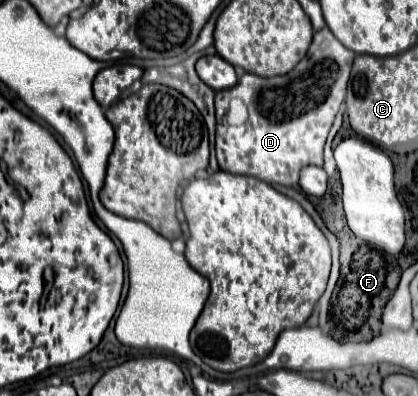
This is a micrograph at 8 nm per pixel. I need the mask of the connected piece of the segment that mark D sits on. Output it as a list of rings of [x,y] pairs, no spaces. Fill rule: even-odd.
[[[329,28],[315,32],[313,42],[309,46],[307,56],[291,70],[291,76],[273,76],[263,78],[255,74],[243,74],[233,88],[215,92],[215,112],[217,112],[217,162],[221,170],[231,174],[255,176],[269,184],[283,184],[283,186],[297,186],[299,170],[303,166],[315,164],[323,166],[323,146],[331,124],[339,112],[341,102],[345,100],[345,90],[349,82],[349,72],[353,64],[355,52],[347,50]],[[231,98],[241,98],[249,108],[249,120],[243,126],[229,126],[225,122],[225,114],[229,108]]]

